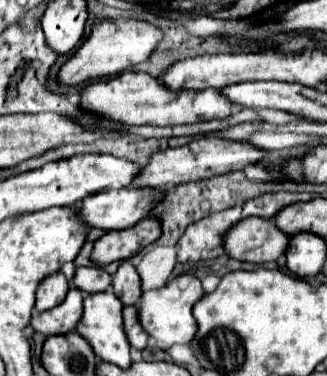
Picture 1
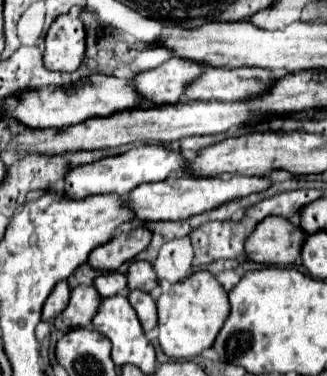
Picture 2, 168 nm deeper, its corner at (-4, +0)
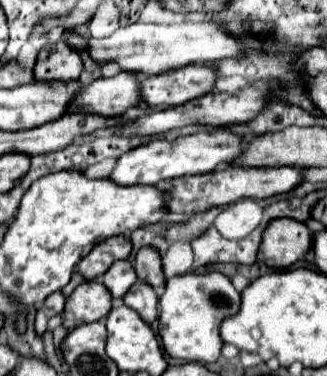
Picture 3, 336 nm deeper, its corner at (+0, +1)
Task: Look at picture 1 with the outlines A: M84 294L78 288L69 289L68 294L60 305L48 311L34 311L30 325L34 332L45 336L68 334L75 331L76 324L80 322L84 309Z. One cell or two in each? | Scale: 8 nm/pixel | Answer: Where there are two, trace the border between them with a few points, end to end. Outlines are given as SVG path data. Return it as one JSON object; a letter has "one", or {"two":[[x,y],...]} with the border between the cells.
{"A":"one"}

